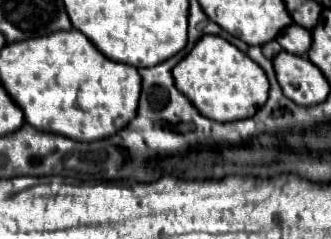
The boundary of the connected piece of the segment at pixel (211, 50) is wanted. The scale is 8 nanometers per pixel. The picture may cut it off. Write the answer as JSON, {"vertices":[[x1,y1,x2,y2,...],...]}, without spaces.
{"vertices":[[203,35,191,53,173,69,177,89,199,109,201,115,225,123,253,117,267,101,269,81,259,65,237,47,217,35]]}

